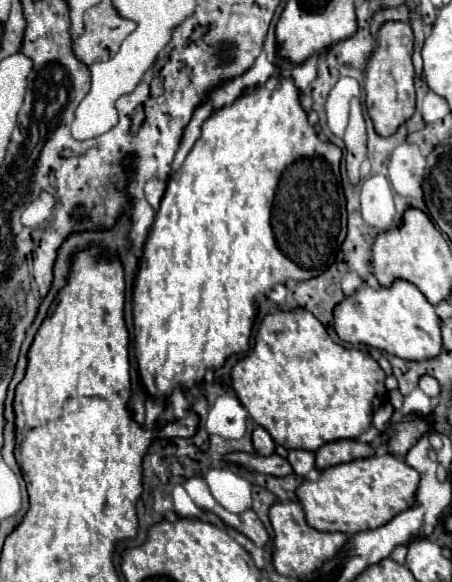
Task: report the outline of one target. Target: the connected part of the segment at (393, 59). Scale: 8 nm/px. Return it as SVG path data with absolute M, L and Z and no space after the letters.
M385 21L379 27L379 47L371 55L365 73L365 93L367 93L367 111L373 119L375 131L383 137L389 137L405 123L415 111L415 73L411 63L413 53L413 29L405 21Z

